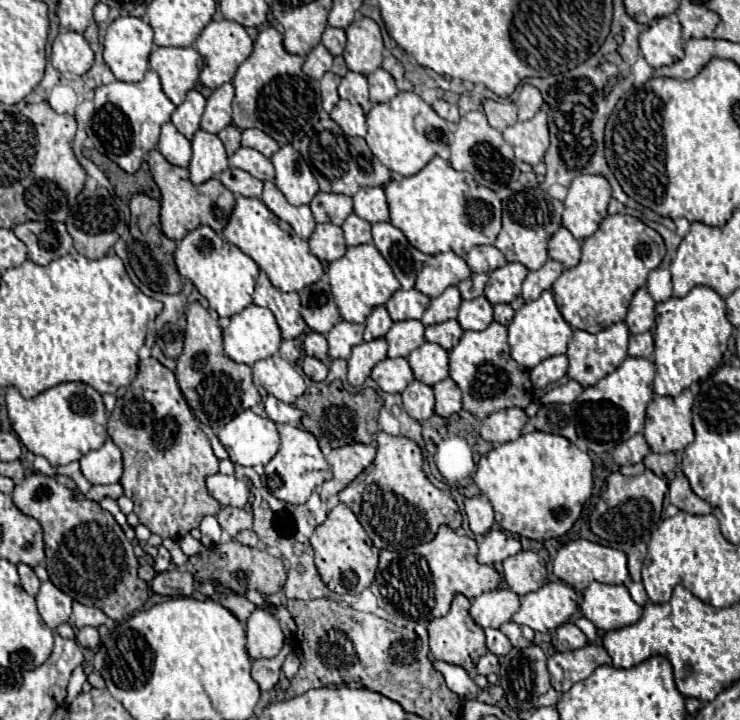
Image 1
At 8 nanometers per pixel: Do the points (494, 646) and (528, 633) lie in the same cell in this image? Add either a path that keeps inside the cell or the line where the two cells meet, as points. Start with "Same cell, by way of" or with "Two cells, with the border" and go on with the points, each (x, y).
Two cells, with the border (500, 629), (508, 637), (508, 640), (510, 640), (510, 642), (513, 644), (513, 647)

